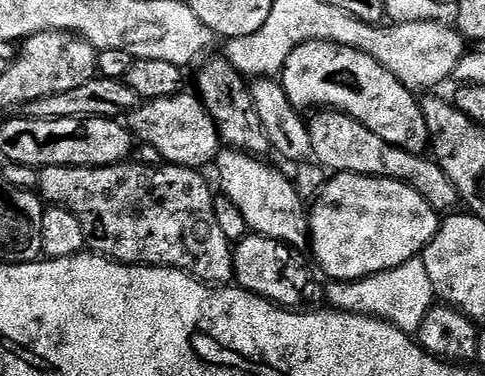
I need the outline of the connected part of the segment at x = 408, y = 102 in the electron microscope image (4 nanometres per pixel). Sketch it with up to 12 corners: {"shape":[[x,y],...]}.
{"shape":[[301,43],[281,84],[295,109],[337,109],[428,152],[416,94],[377,59]]}

